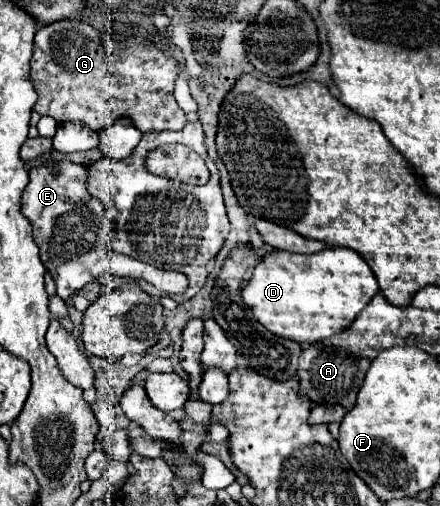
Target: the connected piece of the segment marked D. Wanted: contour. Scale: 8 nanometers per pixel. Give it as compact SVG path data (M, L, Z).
M326 248L308 256L274 250L258 262L242 300L266 330L298 344L314 344L348 330L378 292L370 266L350 248Z

